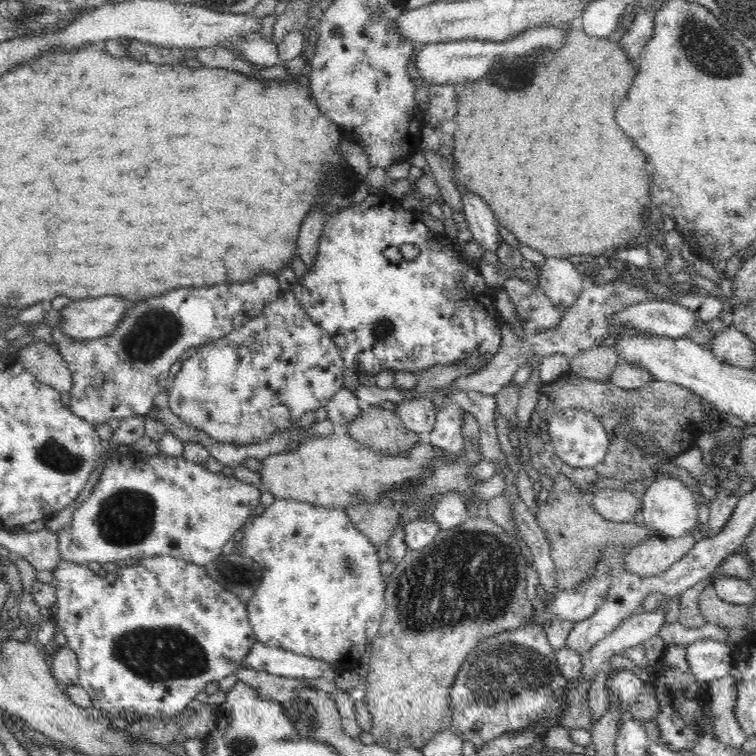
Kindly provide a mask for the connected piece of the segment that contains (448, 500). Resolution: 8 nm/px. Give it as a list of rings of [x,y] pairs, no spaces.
[[[448,492],[435,504],[435,508],[430,512],[436,524],[441,530],[451,530],[460,526],[469,518],[467,506],[464,503],[462,494],[459,492]]]

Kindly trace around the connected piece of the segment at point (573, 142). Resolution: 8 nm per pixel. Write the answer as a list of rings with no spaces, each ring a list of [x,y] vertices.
[[[578,26],[569,31],[565,46],[558,54],[532,54],[528,64],[518,60],[496,62],[482,79],[468,82],[459,88],[458,110],[454,118],[456,123],[453,134],[454,156],[452,156],[455,164],[453,170],[455,186],[466,186],[470,192],[478,194],[484,202],[488,202],[488,206],[494,210],[498,222],[504,228],[508,228],[519,242],[540,252],[545,258],[568,258],[572,254],[590,254],[594,257],[611,254],[616,240],[618,238],[622,240],[622,234],[626,230],[636,234],[640,232],[642,226],[646,227],[648,216],[644,216],[644,212],[652,206],[650,199],[652,176],[646,170],[646,156],[636,148],[636,144],[620,130],[620,126],[614,120],[614,112],[622,102],[622,98],[626,96],[628,88],[632,86],[636,74],[638,74],[637,63],[630,62],[620,44],[612,43],[608,38],[590,37]]]

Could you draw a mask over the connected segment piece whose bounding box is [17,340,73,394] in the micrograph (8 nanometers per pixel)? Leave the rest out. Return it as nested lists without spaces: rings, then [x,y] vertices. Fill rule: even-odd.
[[[41,340],[22,347],[17,358],[42,384],[51,386],[60,394],[72,390],[72,373],[58,348]]]

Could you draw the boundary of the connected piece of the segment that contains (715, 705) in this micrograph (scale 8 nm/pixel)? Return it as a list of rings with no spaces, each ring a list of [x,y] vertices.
[[[731,672],[708,685],[709,708],[713,714],[715,736],[731,748],[740,748],[747,737],[734,716],[736,689],[737,679]]]

